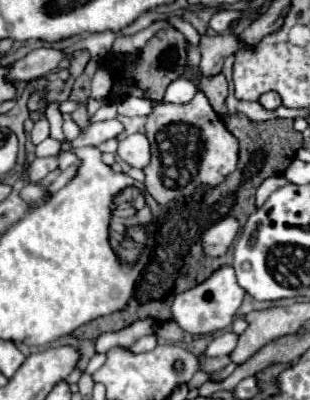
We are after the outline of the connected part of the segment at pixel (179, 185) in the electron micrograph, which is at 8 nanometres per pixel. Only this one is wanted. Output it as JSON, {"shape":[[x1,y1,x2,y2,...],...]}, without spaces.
{"shape":[[197,89,195,97,183,105,155,103,153,113,145,123,145,135,151,143,151,161,143,169,145,187,159,205,193,195,201,185,215,187,237,167,239,143,223,125,221,115,213,111,201,89]]}

